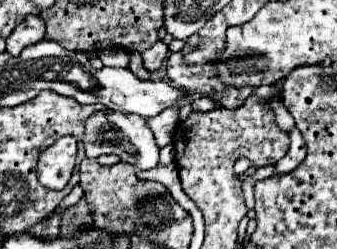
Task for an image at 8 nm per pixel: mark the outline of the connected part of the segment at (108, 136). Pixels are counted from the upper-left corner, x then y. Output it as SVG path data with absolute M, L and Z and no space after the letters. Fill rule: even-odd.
M119 112L93 114L87 120L83 144L85 144L85 152L89 158L97 158L101 154L117 154L121 160L133 164L137 172L151 170L159 164L159 146L153 140L153 132L145 124L145 120L135 114L119 114Z

